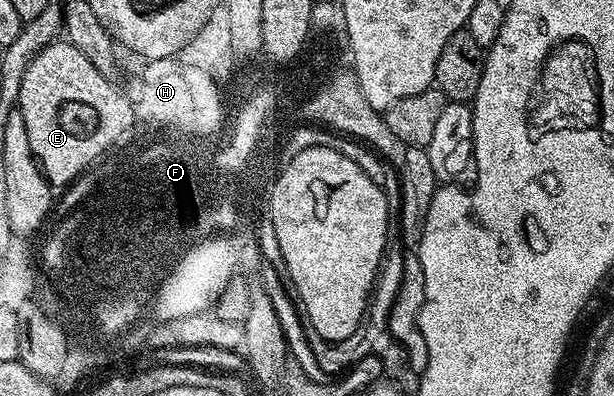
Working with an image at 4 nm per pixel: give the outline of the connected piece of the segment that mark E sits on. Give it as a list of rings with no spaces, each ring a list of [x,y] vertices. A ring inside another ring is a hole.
[[[56,40],[43,48],[30,62],[22,78],[19,88],[16,109],[23,116],[23,124],[27,126],[27,140],[31,144],[31,152],[41,167],[45,181],[50,187],[65,188],[80,176],[81,165],[97,154],[110,139],[119,133],[130,132],[134,125],[134,113],[126,107],[126,95],[113,87],[110,79],[101,75],[97,68],[83,56],[82,52],[68,40]]]

